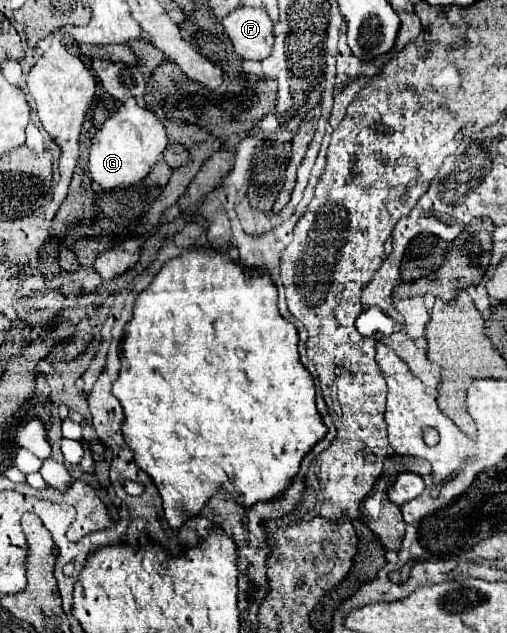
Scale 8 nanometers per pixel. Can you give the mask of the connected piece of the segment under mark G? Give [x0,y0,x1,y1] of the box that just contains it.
[89,98,167,190]

